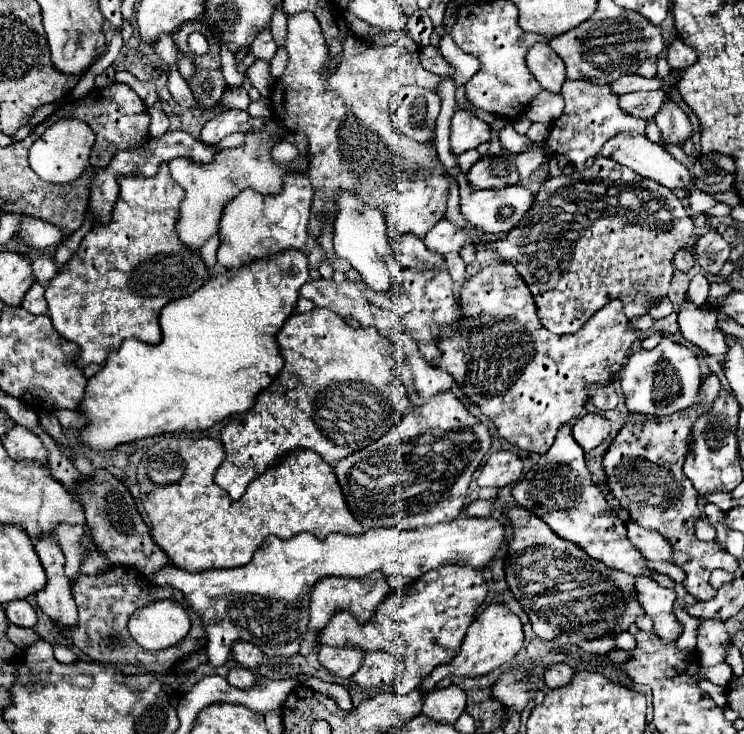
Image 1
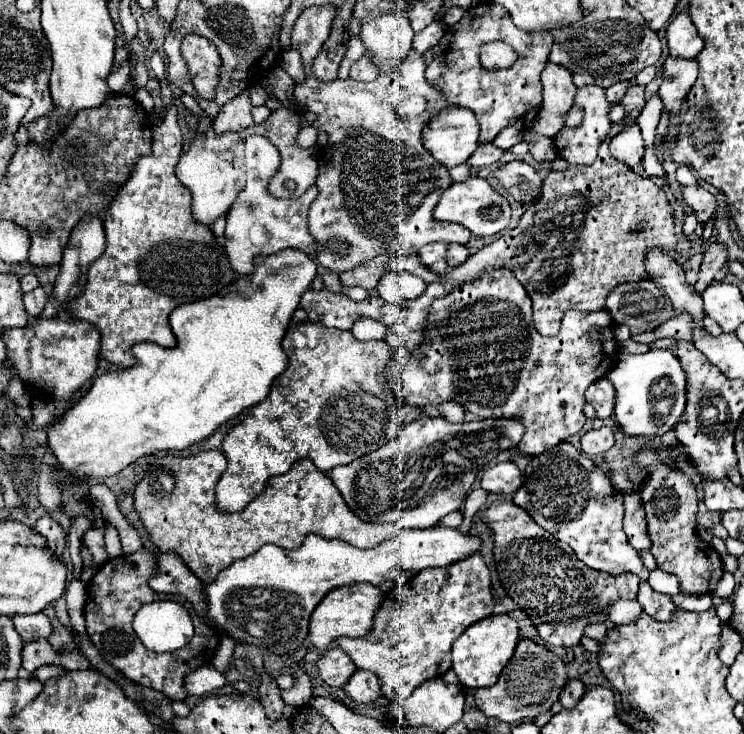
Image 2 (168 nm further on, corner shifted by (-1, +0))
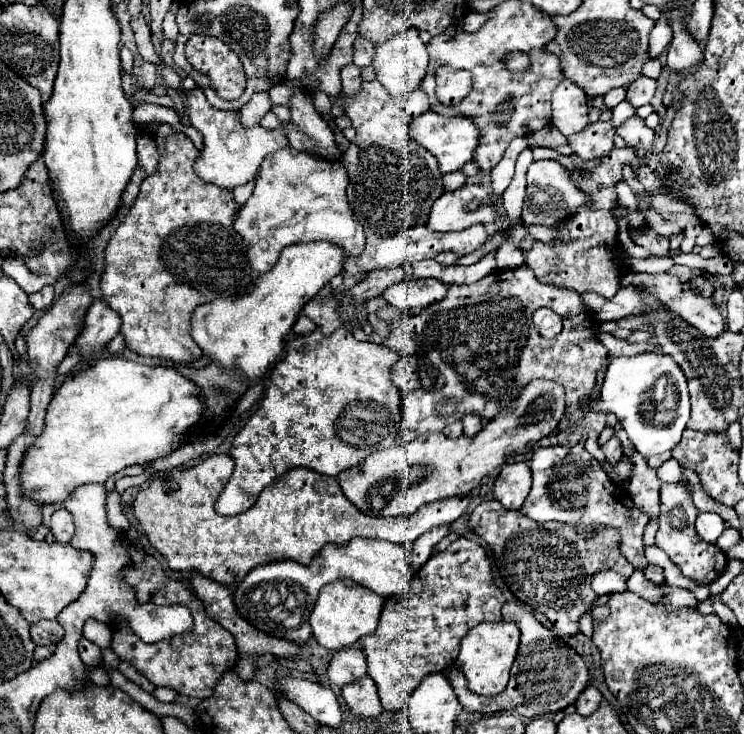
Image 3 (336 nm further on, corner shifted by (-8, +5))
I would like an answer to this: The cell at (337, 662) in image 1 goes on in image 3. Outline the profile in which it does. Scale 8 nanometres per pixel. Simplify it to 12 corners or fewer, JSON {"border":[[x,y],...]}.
{"border":[[359,647],[337,651],[327,673],[339,687],[367,675]]}

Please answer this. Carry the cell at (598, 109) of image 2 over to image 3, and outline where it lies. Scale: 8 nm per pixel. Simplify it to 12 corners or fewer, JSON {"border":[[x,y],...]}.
{"border":[[597,121],[571,135],[569,145],[583,161],[615,147],[613,125]]}

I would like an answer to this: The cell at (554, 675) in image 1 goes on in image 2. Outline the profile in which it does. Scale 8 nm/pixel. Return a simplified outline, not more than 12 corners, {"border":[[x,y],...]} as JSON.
{"border":[[576,678],[568,680],[560,692],[560,704],[574,708],[586,686]]}

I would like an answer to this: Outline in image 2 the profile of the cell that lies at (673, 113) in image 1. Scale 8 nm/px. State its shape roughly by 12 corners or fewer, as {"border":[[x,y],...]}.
{"border":[[668,56],[660,98],[664,112],[680,114],[698,76],[696,60]]}

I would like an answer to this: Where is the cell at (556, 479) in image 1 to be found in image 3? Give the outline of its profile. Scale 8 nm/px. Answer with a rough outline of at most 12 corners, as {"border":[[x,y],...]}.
{"border":[[583,443],[539,447],[521,507],[579,531],[617,527],[621,553],[647,567],[649,517]]}

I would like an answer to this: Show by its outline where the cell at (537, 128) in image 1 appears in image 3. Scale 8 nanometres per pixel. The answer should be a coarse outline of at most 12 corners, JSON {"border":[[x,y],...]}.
{"border":[[569,79],[553,93],[551,123],[565,135],[589,121],[585,93]]}

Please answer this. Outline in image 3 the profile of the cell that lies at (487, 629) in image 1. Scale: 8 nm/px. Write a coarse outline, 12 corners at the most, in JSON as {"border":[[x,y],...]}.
{"border":[[481,623],[455,667],[469,691],[505,691],[519,647],[515,623]]}

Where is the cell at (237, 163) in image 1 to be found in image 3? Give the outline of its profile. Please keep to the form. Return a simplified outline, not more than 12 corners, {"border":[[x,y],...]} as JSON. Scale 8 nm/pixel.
{"border":[[201,87],[187,95],[203,133],[195,173],[217,187],[249,183],[271,151],[317,153],[293,123],[243,127]]}

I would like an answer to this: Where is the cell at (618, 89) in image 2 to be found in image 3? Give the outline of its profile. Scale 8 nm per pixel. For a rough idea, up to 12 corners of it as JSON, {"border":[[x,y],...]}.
{"border":[[625,89],[605,95],[605,107],[613,109],[625,99]]}

